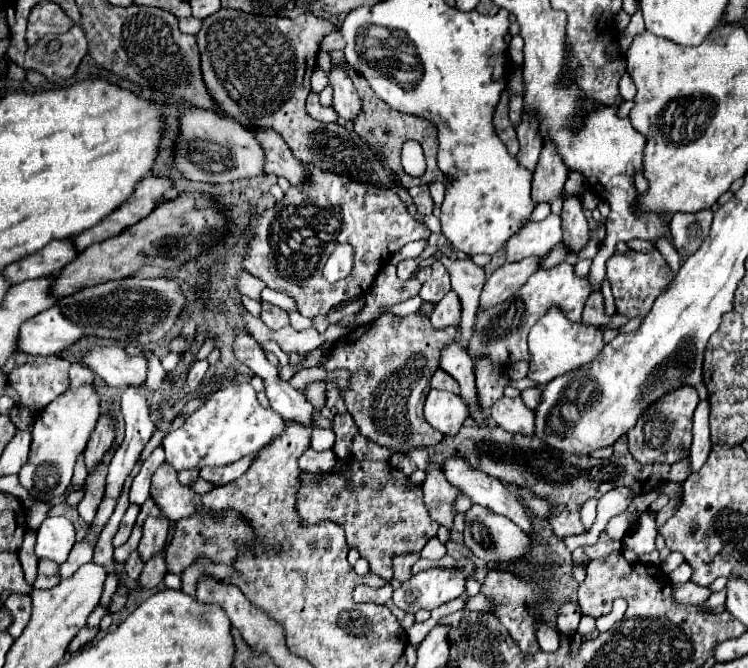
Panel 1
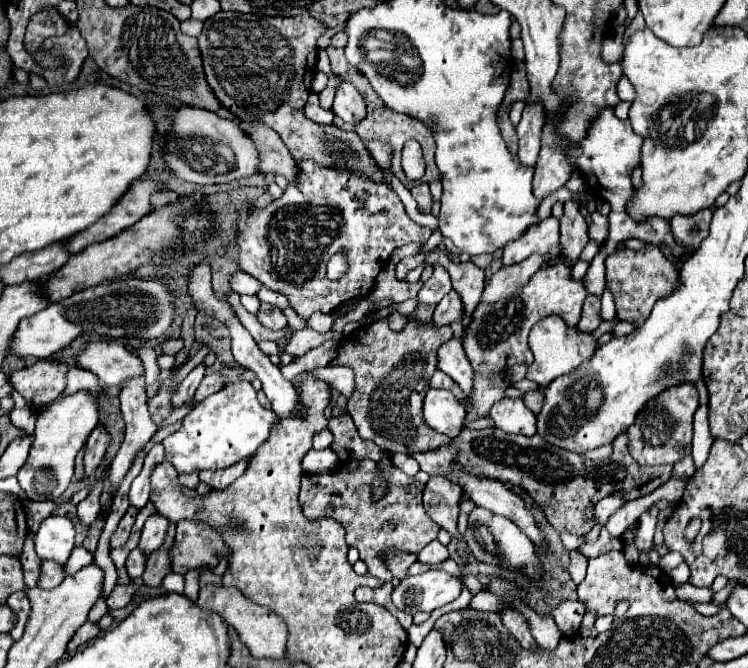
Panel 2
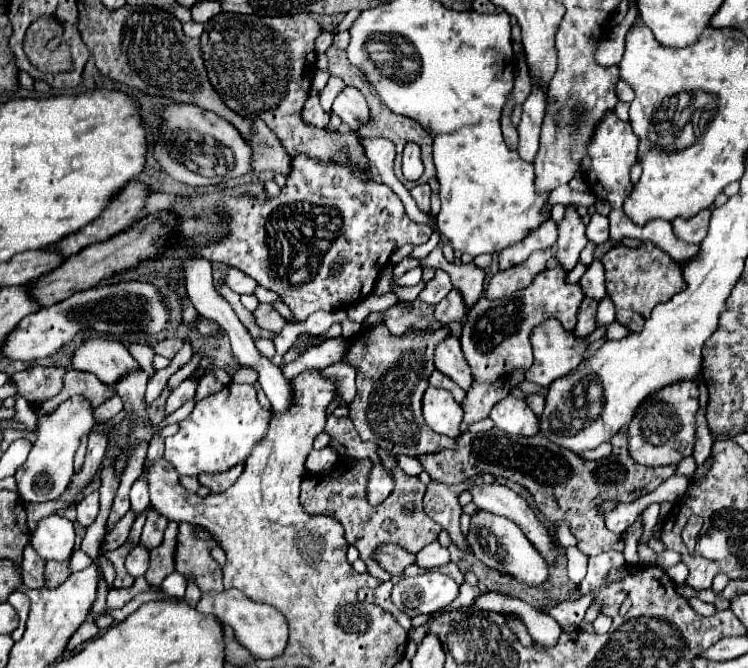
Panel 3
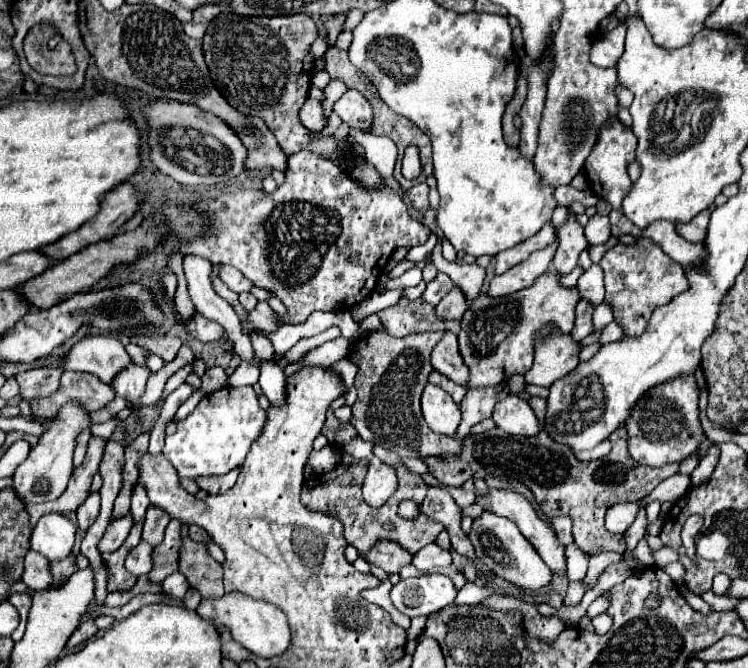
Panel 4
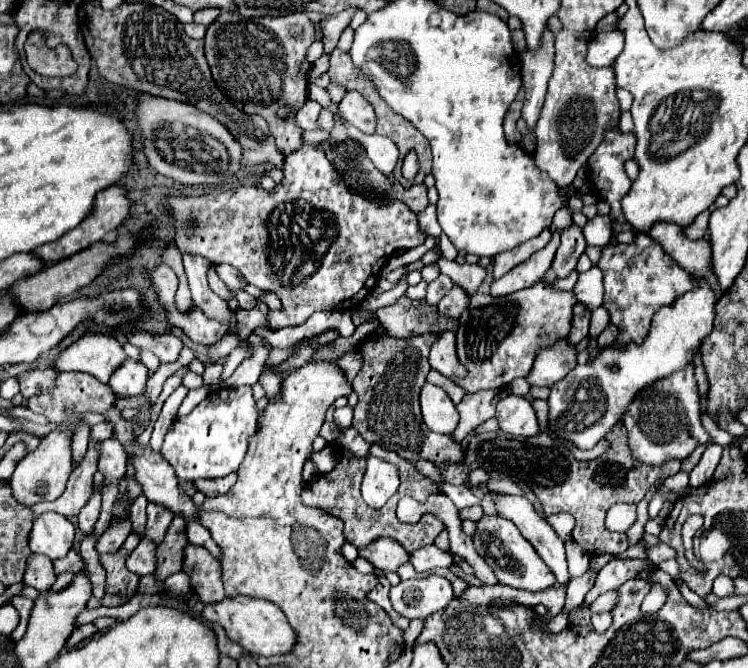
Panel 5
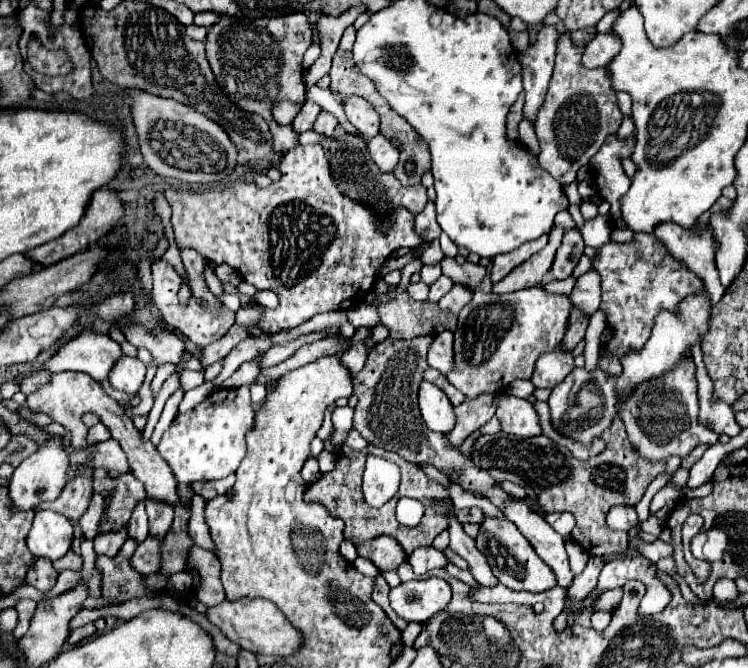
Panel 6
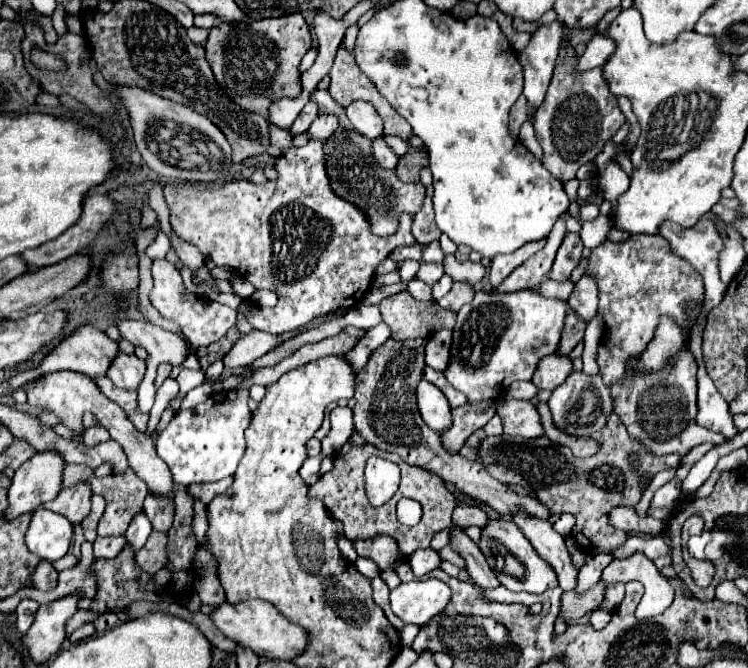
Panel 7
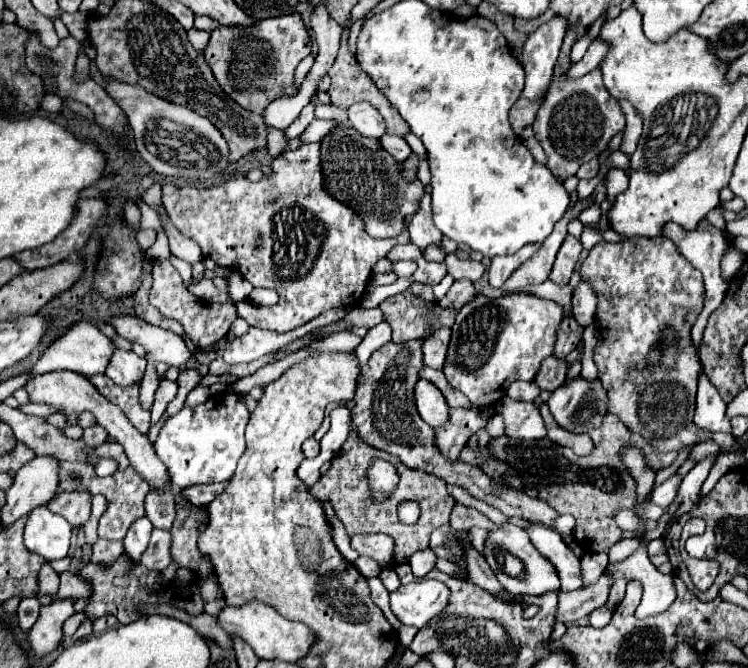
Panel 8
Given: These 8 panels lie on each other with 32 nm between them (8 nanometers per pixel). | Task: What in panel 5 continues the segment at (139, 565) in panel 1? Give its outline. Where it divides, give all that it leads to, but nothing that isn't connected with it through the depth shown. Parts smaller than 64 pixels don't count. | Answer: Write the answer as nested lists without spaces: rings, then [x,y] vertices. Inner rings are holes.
[[[140,540],[136,550],[128,556],[128,568],[140,576],[152,574],[156,570],[156,542],[152,540]]]

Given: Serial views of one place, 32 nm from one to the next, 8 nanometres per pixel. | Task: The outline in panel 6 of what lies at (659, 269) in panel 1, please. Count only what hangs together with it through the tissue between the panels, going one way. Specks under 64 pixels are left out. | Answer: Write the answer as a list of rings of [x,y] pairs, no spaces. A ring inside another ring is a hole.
[[[634,234],[634,238],[626,244],[606,242],[596,250],[592,270],[600,274],[600,310],[606,314],[608,328],[612,330],[612,340],[600,348],[598,358],[600,368],[608,376],[618,376],[622,372],[622,356],[632,350],[644,348],[660,310],[676,312],[678,302],[682,302],[690,294],[698,294],[704,288],[700,276],[690,272],[684,262],[670,256],[662,240],[652,234]]]

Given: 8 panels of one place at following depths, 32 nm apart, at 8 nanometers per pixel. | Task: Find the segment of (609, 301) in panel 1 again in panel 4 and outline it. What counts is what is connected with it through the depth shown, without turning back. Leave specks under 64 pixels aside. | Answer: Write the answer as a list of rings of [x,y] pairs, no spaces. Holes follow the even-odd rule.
[[[602,302],[596,310],[594,310],[594,316],[592,316],[592,324],[594,324],[594,332],[600,332],[606,324],[612,322],[612,308]]]

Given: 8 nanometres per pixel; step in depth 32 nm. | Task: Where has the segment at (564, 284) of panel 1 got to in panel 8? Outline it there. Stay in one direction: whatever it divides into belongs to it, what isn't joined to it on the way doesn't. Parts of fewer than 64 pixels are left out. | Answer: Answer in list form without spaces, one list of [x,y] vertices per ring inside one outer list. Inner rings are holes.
[[[510,294],[510,296],[498,298],[498,300],[490,300],[486,296],[476,296],[456,316],[442,372],[452,388],[456,388],[468,396],[470,404],[492,406],[492,404],[500,402],[504,390],[514,380],[526,380],[526,382],[534,380],[534,376],[540,370],[542,360],[552,356],[556,328],[560,322],[562,322],[562,306],[558,306],[552,300],[534,298],[532,294]]]

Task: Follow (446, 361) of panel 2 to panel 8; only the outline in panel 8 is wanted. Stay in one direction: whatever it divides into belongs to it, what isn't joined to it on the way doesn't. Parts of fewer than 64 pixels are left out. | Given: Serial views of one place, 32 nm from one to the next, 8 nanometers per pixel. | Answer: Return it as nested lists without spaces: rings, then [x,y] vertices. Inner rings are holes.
[[[440,328],[422,340],[422,354],[424,354],[426,366],[436,368],[436,370],[444,366],[448,340],[450,340],[450,328]]]

